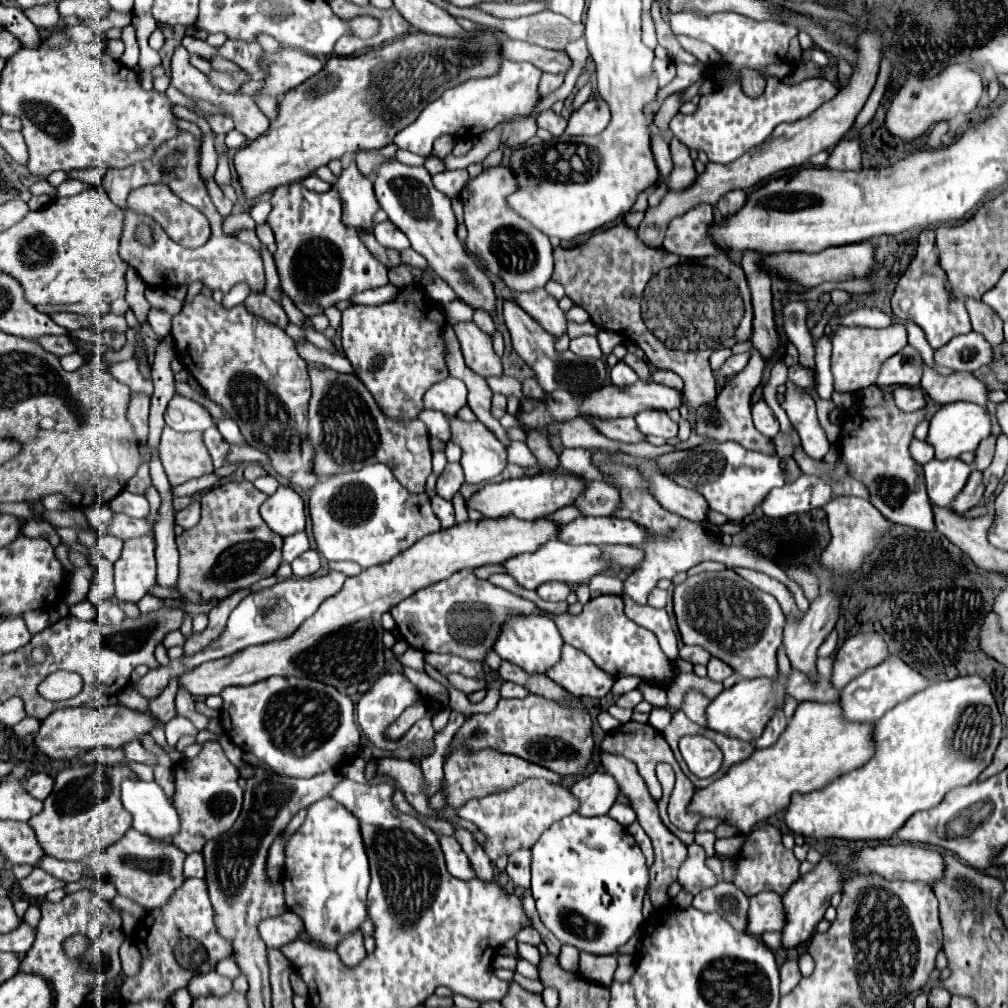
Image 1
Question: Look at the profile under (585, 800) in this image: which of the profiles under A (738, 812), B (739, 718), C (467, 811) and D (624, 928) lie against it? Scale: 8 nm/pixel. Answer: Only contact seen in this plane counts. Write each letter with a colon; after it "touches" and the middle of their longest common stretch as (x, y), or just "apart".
A: apart
B: apart
C: touches (574, 797)
D: touches (591, 816)

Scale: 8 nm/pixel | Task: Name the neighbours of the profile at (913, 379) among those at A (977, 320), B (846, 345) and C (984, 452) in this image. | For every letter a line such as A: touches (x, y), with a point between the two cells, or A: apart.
A: apart
B: touches (887, 359)
C: apart

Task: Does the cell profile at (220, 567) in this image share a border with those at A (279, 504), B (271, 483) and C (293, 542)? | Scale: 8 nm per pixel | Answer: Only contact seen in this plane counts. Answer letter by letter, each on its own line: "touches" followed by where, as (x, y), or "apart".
A: touches (265, 521)
B: touches (258, 489)
C: touches (282, 549)

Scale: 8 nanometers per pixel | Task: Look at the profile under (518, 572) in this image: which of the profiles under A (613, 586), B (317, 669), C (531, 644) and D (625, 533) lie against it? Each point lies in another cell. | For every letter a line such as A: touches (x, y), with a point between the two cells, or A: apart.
A: touches (596, 575)
B: touches (527, 551)
C: apart
D: touches (576, 545)

